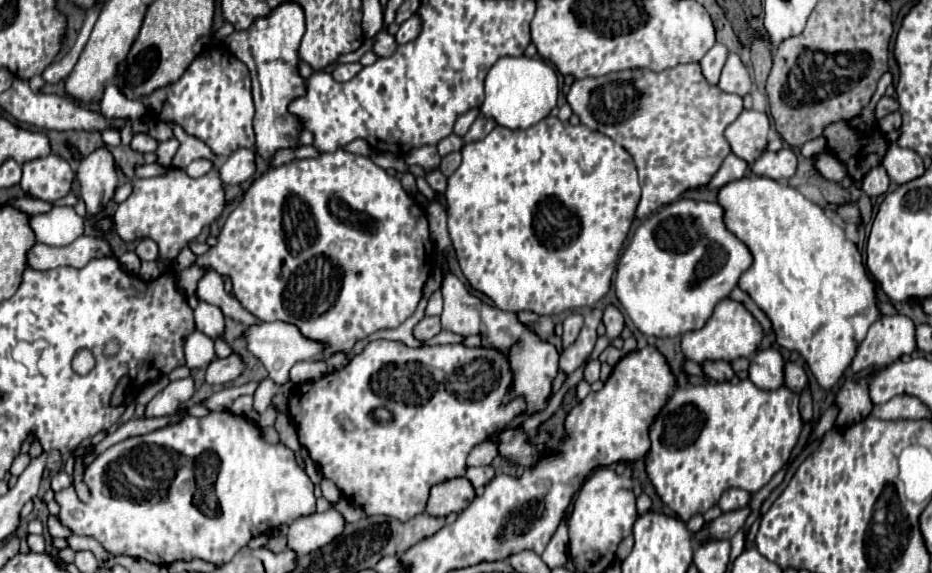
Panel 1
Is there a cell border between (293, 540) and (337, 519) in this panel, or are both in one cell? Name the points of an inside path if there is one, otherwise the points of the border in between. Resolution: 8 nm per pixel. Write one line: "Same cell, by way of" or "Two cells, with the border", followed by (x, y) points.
Same cell, by way of (315, 535)

